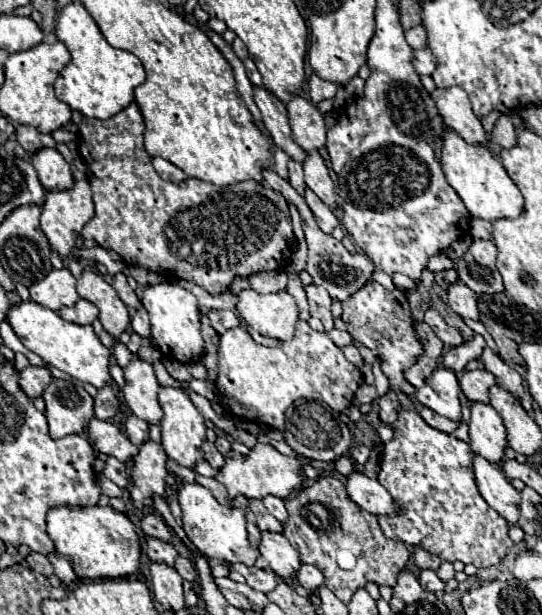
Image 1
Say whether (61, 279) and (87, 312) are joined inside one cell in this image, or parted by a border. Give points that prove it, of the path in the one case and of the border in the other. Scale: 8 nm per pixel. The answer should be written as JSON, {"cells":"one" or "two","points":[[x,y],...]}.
{"cells":"two","points":[[57,312],[59,311],[59,309],[62,309],[63,307],[74,305],[80,298]]}

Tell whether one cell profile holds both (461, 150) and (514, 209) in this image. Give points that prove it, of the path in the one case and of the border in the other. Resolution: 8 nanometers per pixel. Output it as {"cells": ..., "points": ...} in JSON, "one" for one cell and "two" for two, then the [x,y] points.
{"cells":"one","points":[[482,194],[506,205]]}

